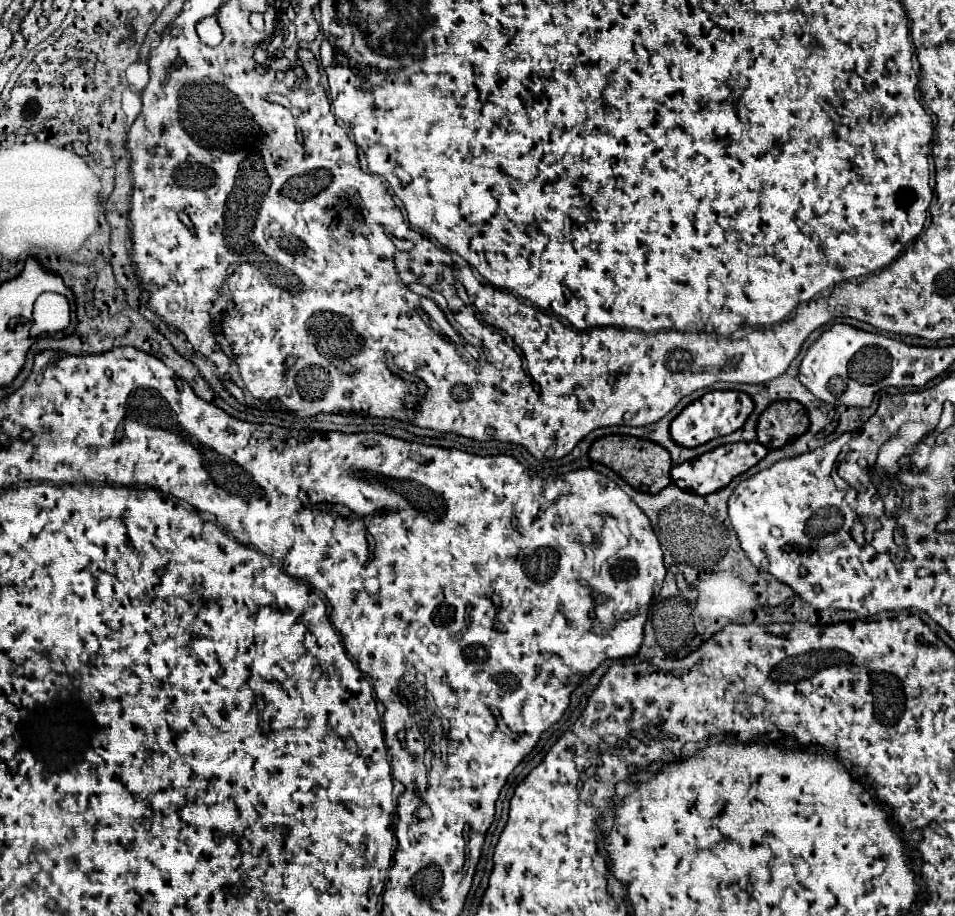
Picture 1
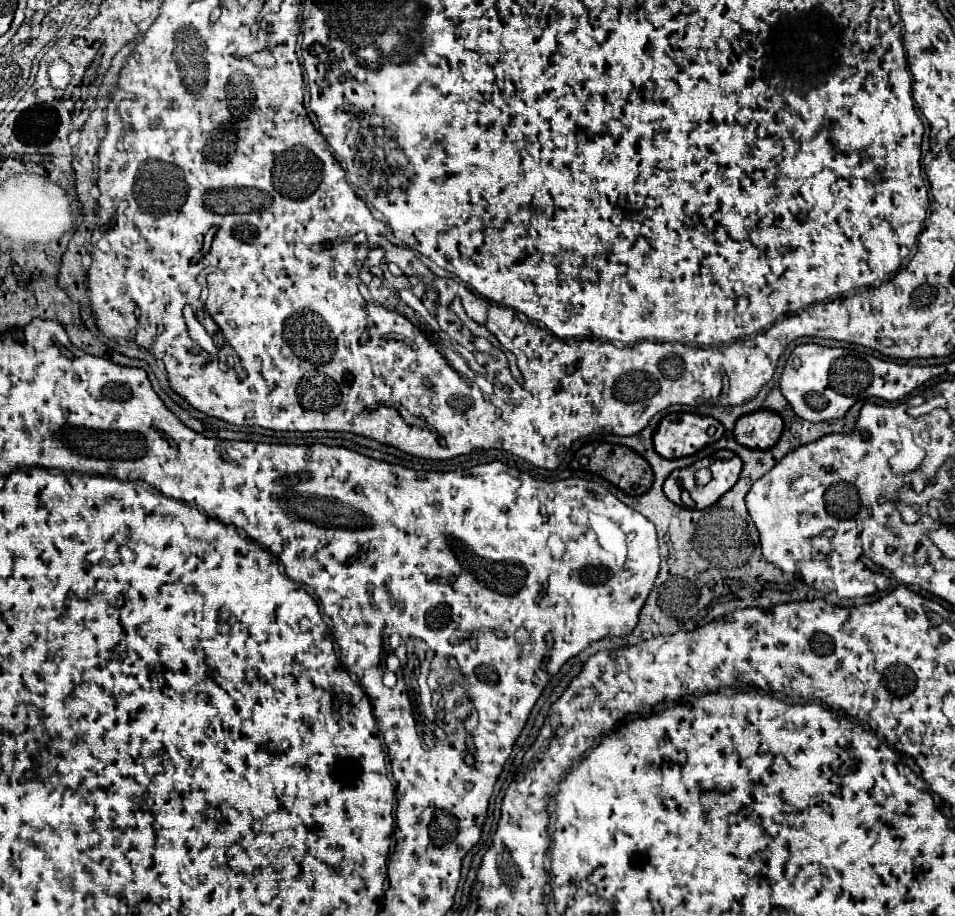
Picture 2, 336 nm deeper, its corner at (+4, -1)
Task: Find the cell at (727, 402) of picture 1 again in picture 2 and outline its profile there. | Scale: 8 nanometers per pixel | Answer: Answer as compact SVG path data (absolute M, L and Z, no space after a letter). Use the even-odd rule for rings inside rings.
M670 413L654 431L654 449L664 459L680 459L698 453L718 441L724 429L714 417L694 413Z

